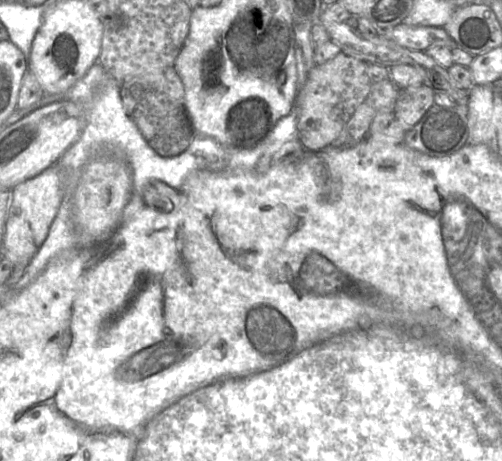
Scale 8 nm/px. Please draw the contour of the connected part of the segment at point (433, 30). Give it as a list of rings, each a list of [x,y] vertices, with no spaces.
[[[401,23],[381,34],[398,45],[416,51],[425,51],[432,46],[445,46],[454,50],[457,43],[442,27],[412,26]]]

